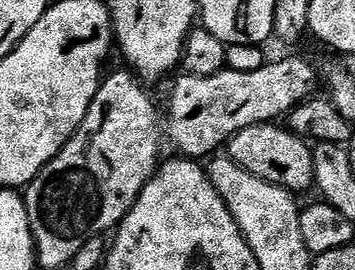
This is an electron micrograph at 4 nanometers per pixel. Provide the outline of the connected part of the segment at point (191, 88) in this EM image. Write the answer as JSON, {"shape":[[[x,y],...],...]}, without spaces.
{"shape":[[[300,57],[269,60],[258,67],[258,71],[249,73],[226,67],[209,77],[180,75],[176,79],[168,97],[168,133],[173,143],[184,152],[181,154],[188,159],[211,158],[217,151],[223,150],[238,131],[283,118],[309,100],[315,94],[312,92],[318,89],[317,70]]]}

